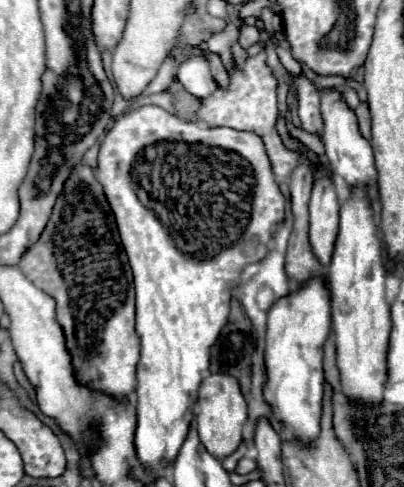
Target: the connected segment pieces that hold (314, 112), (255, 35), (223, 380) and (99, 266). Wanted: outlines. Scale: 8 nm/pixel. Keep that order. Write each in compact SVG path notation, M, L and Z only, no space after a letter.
M306 76L292 78L292 84L296 88L298 96L298 116L302 120L302 128L320 134L322 132L322 120L320 120L320 92L314 84L306 80Z
M248 24L242 26L242 30L240 30L240 44L242 44L242 48L248 48L250 44L258 42L258 38L260 38L260 32L258 32L256 26L248 26Z
M222 372L206 376L200 384L200 398L196 402L194 416L196 430L204 448L216 458L226 458L228 454L232 454L242 442L242 426L248 418L248 408L240 390L240 382L234 376Z
M80 162L70 170L48 226L40 240L22 256L20 270L32 284L56 300L58 324L64 328L78 382L94 386L114 398L128 398L136 388L136 366L140 358L140 340L134 330L134 282L114 212L94 176L94 168Z

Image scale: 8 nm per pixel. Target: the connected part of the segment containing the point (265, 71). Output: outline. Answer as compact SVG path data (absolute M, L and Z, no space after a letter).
M248 56L244 66L234 66L232 72L228 72L230 84L228 88L216 88L208 98L200 100L200 108L196 110L196 116L200 122L208 126L230 126L236 130L252 130L258 132L266 144L266 152L270 156L274 174L278 178L288 178L294 170L294 164L298 164L296 152L288 150L276 130L278 120L278 104L276 104L276 86L278 80L272 72L272 68L266 64L266 60L258 56Z

